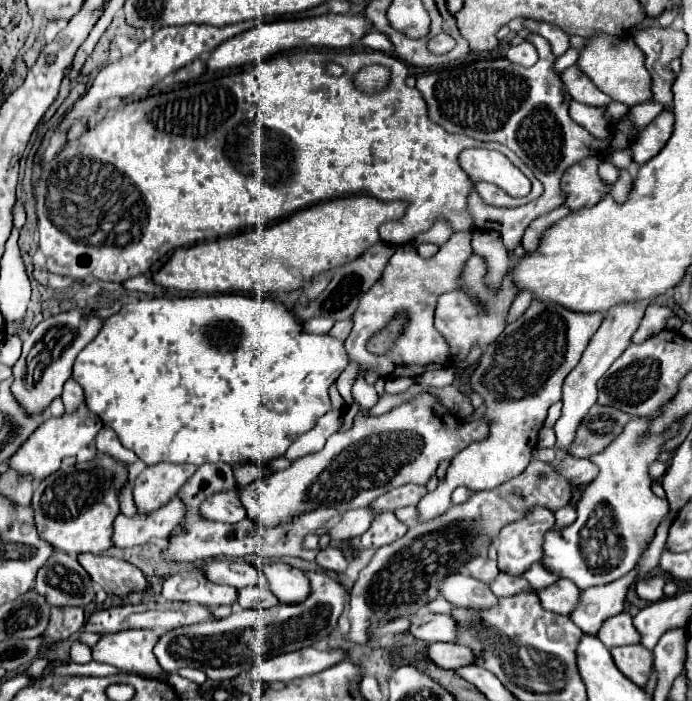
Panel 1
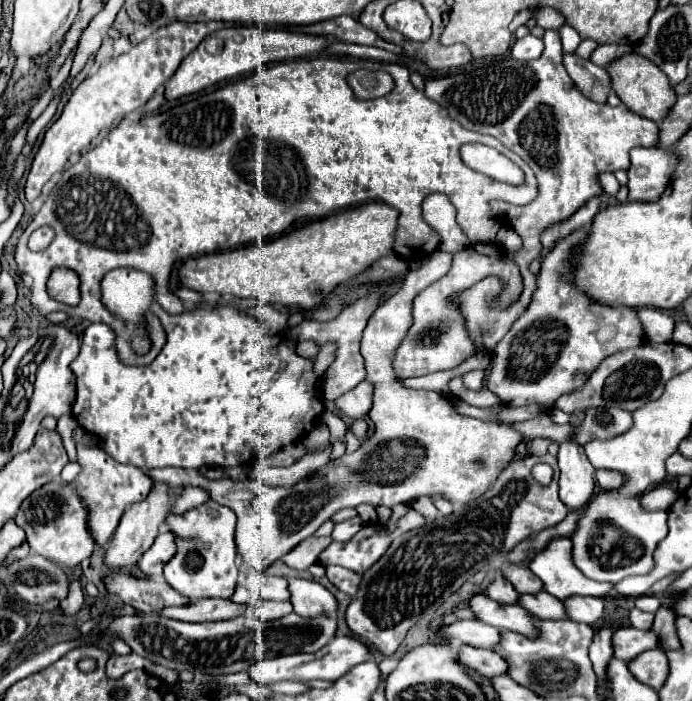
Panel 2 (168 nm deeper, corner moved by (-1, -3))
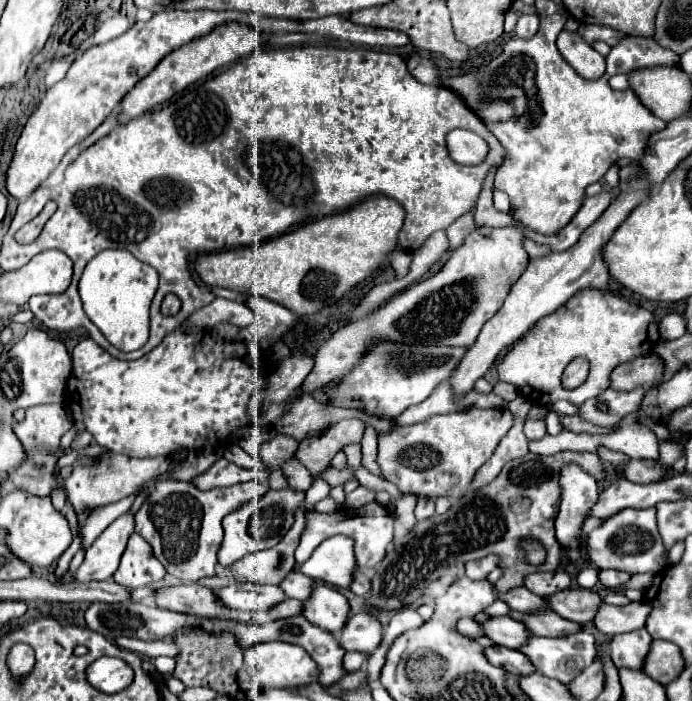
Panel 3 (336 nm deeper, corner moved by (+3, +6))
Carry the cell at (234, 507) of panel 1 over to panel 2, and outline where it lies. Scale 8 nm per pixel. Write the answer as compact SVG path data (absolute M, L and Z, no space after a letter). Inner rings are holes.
M211 499L185 515L169 513L165 523L177 533L177 555L165 565L165 581L183 597L197 601L205 597L231 599L237 585L237 563L235 563L235 527L237 515Z

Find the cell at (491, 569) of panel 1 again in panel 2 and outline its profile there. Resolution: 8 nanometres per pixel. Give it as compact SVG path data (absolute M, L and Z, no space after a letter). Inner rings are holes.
M495 577L489 585L487 585L487 595L491 599L497 599L499 603L509 603L509 605L515 605L517 603L517 591L515 587L503 579L503 577Z

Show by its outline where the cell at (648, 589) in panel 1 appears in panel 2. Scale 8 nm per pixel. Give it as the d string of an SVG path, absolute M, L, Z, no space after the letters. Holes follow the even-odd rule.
M643 595L643 597L637 597L635 605L637 605L637 609L643 609L643 611L653 611L653 613L655 613L655 611L659 609L661 601L659 601L657 597L653 597L653 595Z

